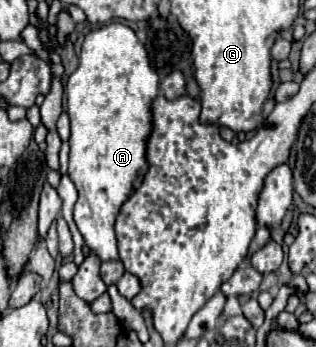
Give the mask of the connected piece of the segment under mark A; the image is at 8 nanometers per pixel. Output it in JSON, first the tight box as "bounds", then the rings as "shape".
{"bounds":[66,22,159,260],"shape":[[[120,22],[92,30],[86,36],[80,54],[80,66],[66,82],[66,108],[70,116],[68,176],[78,190],[74,222],[84,236],[84,242],[98,254],[100,260],[118,260],[114,236],[116,214],[124,200],[142,184],[148,172],[146,144],[152,132],[152,102],[158,96],[159,84],[159,74],[151,65],[144,44],[128,26]]]}

